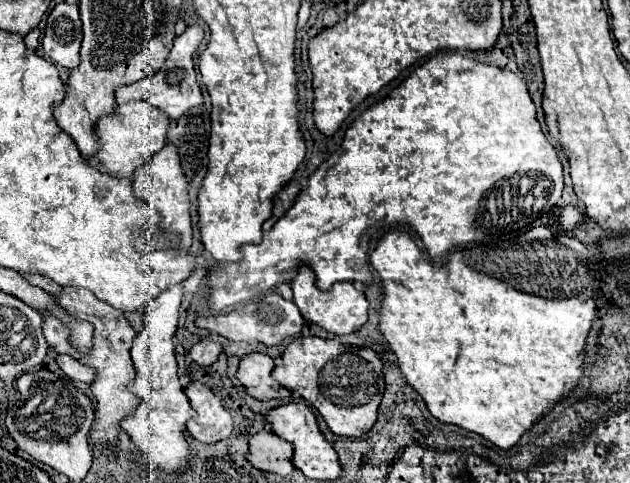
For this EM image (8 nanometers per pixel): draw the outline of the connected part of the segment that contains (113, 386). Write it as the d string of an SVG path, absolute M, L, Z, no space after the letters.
M62 288L60 294L54 296L54 302L72 318L76 320L86 320L94 326L94 336L92 336L92 348L86 354L80 354L76 348L72 348L70 344L70 330L66 326L60 326L60 318L52 316L50 312L42 310L38 312L42 316L42 328L44 328L44 336L50 348L54 348L58 354L68 354L74 360L78 360L84 366L90 366L96 370L96 378L90 384L90 390L96 398L96 420L92 430L89 432L90 444L99 444L104 450L112 448L118 442L118 430L120 430L120 422L130 416L136 408L138 408L138 398L134 394L128 394L128 384L136 378L134 376L134 368L132 368L132 360L130 360L130 348L132 342L136 338L136 332L130 328L128 320L124 318L124 314L98 300L90 290L82 290L82 288Z

